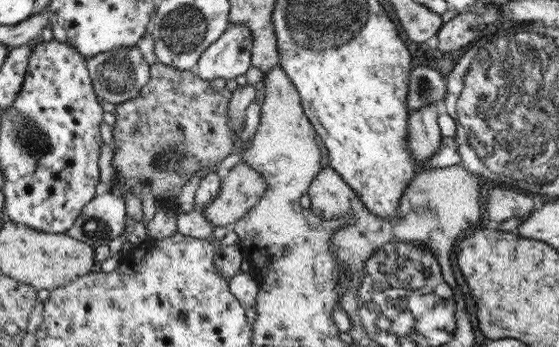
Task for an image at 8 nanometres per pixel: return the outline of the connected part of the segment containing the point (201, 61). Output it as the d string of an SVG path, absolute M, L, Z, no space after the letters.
M229 23L198 57L194 72L204 81L234 79L251 67L252 37L246 25Z

